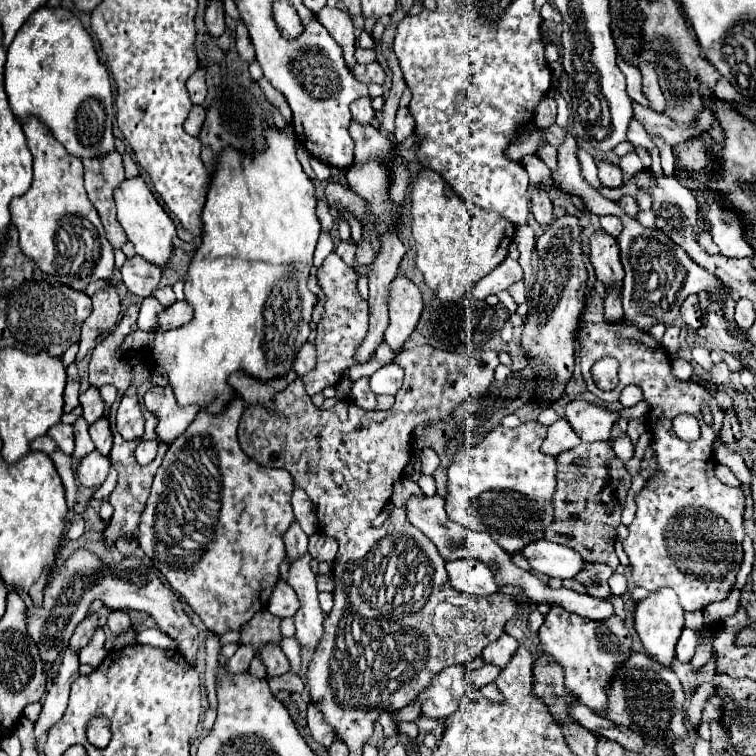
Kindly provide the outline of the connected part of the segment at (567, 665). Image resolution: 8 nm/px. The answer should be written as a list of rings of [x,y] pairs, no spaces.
[[[553,604],[539,628],[537,654],[549,654],[553,662],[563,668],[565,688],[591,712],[603,716],[609,702],[609,682],[617,672],[617,664],[623,664],[633,652],[631,632],[619,616],[607,620],[589,620],[563,610]]]

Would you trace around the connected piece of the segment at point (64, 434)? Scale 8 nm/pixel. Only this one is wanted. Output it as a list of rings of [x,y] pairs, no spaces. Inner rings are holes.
[[[55,424],[49,432],[47,432],[55,442],[57,442],[57,446],[63,450],[63,452],[67,452],[67,454],[71,454],[73,452],[73,426],[71,424]]]

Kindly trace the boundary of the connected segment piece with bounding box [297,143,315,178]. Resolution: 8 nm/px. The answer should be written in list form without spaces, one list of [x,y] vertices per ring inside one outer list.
[[[301,143],[297,147],[297,157],[307,176],[309,176],[309,178],[315,178],[315,172],[313,172],[309,162],[311,155]]]

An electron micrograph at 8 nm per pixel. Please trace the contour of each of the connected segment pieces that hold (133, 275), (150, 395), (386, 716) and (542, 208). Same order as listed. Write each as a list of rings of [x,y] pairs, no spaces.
[[[135,256],[123,264],[121,276],[123,276],[123,284],[131,294],[147,298],[153,294],[153,290],[161,280],[161,268],[155,264],[149,264],[141,256]]]
[[[171,386],[149,388],[145,392],[145,408],[157,416],[159,422],[155,434],[165,446],[169,446],[175,438],[179,438],[199,412],[197,406],[181,408],[171,392]]]
[[[383,712],[378,718],[378,722],[383,727],[383,733],[386,738],[396,735],[397,725],[392,721],[389,712]]]
[[[535,190],[531,196],[531,212],[539,224],[549,224],[553,220],[553,204],[543,190]]]

